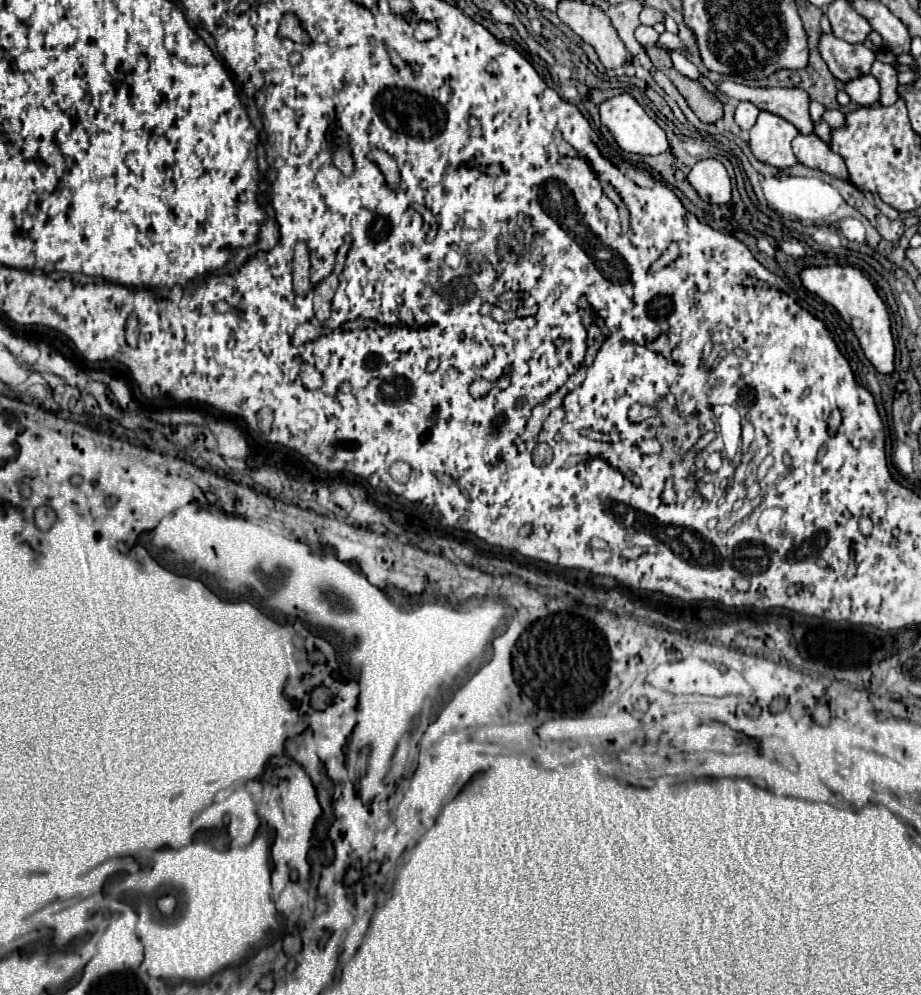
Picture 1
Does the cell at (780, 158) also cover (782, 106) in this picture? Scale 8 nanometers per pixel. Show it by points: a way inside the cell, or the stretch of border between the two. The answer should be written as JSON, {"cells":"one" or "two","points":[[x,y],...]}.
{"cells":"two","points":[[761,112],[769,111],[774,115],[778,115],[778,117],[782,117],[782,119],[786,119],[786,121],[789,121],[796,127],[799,134]]}

